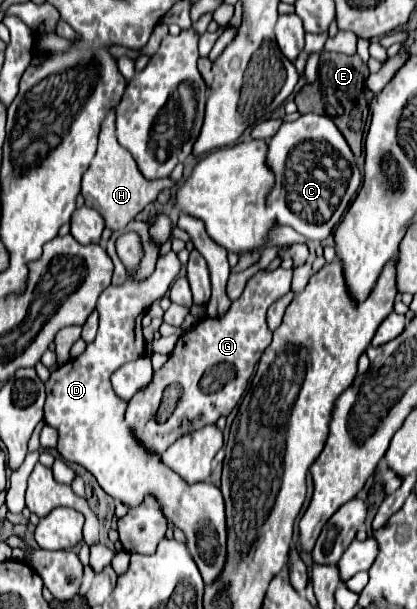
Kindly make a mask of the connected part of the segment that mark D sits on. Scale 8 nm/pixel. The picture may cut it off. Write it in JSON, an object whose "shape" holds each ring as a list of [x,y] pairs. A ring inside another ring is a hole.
{"shape":[[[168,252],[164,258],[158,258],[156,270],[150,278],[142,282],[128,280],[126,284],[106,288],[100,294],[96,306],[96,310],[100,312],[98,334],[78,358],[66,362],[56,372],[52,372],[50,380],[46,382],[48,398],[44,404],[44,420],[58,430],[58,452],[62,454],[62,458],[68,462],[76,462],[92,472],[106,494],[124,502],[126,506],[138,506],[146,494],[152,493],[160,502],[166,518],[174,526],[184,530],[188,550],[198,564],[204,582],[212,584],[216,578],[220,578],[220,572],[224,572],[222,568],[228,558],[226,516],[220,490],[206,482],[186,484],[178,474],[174,474],[160,462],[159,455],[142,450],[126,428],[126,402],[118,398],[110,386],[112,372],[116,372],[122,364],[144,356],[146,344],[140,328],[142,316],[154,300],[162,298],[168,292],[170,284],[178,276],[178,270],[178,256],[174,252]],[[208,524],[216,532],[200,532]]]}

